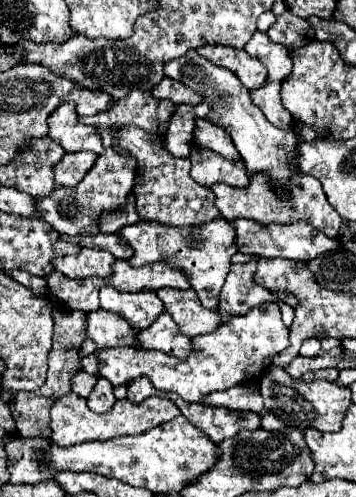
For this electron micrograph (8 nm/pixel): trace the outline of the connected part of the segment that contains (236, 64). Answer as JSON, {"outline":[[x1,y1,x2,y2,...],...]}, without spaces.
{"outline":[[205,44,199,48,199,54,209,62,231,70,245,88,259,88,267,78,265,66,261,66,261,62,257,62,253,56,245,54,245,50]]}

